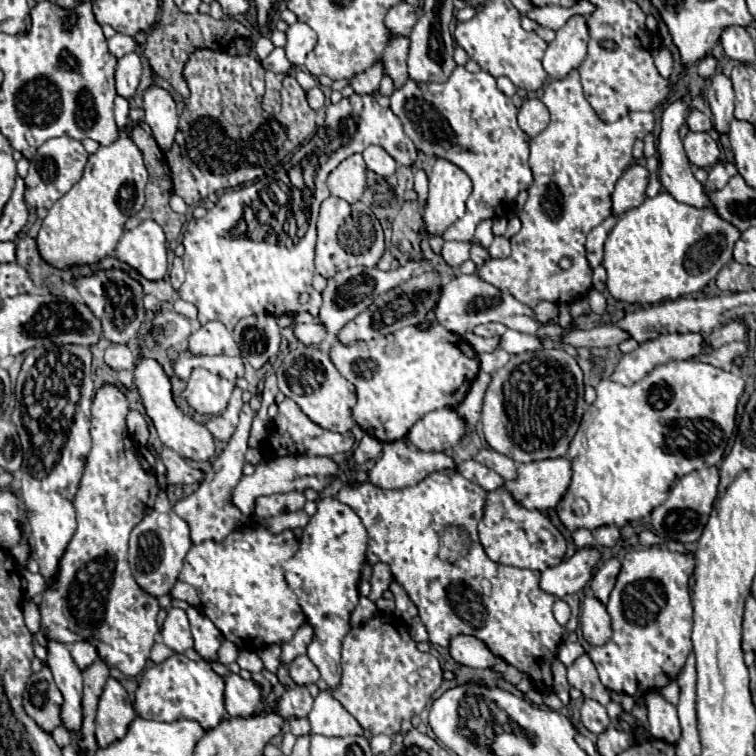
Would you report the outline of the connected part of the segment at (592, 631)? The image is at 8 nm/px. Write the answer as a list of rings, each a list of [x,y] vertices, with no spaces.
[[[586,595],[581,603],[580,626],[584,639],[590,645],[604,645],[612,637],[606,605],[594,595]]]

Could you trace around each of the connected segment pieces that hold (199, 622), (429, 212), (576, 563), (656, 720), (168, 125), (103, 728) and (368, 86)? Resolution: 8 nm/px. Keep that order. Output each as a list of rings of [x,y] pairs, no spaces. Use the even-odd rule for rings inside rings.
[[[188,607],[186,609],[188,621],[190,621],[190,631],[194,637],[194,649],[206,659],[216,659],[216,651],[222,641],[222,633],[216,629],[216,625],[198,609],[198,607]]]
[[[436,159],[428,179],[430,195],[424,209],[424,223],[428,233],[442,235],[450,223],[464,215],[464,203],[472,193],[472,181],[448,159]]]
[[[596,549],[576,551],[570,559],[540,573],[540,589],[554,597],[578,593],[592,577],[592,567],[598,563]]]
[[[648,693],[644,697],[648,709],[648,733],[654,739],[674,745],[680,737],[680,721],[676,707],[670,705],[660,693]]]
[[[150,85],[144,93],[144,113],[160,149],[168,151],[178,131],[178,111],[172,95],[158,85]]]
[[[108,679],[104,685],[104,693],[100,695],[98,715],[96,715],[96,741],[100,749],[120,741],[130,723],[136,719],[136,711],[126,689],[116,681]]]
[[[376,61],[370,69],[358,73],[356,77],[350,79],[350,85],[356,93],[374,93],[380,85],[380,79],[382,79],[382,73],[384,73],[384,67],[382,67],[382,61]]]

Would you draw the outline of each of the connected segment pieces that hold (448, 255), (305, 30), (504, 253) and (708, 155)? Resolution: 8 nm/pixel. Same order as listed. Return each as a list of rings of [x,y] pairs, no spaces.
[[[446,241],[442,247],[442,257],[448,265],[458,267],[460,263],[464,263],[466,259],[470,259],[470,247],[474,243],[472,241]]]
[[[294,23],[286,31],[286,57],[292,65],[304,65],[306,55],[314,49],[316,37],[314,31],[306,23]]]
[[[494,237],[492,245],[488,247],[492,259],[506,259],[510,257],[510,241],[506,237]]]
[[[688,133],[684,137],[684,149],[690,163],[698,167],[712,167],[718,161],[718,143],[708,133]]]

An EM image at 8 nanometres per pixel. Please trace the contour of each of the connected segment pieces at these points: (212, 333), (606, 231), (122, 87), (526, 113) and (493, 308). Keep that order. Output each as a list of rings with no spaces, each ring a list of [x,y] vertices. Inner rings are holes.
[[[208,321],[190,335],[190,351],[194,355],[240,355],[240,349],[220,321]]]
[[[610,215],[608,219],[604,219],[598,227],[594,227],[590,233],[588,233],[588,239],[586,239],[586,253],[588,253],[588,261],[592,267],[598,267],[602,263],[602,257],[604,257],[604,243],[612,231],[612,227],[616,225],[616,215]]]
[[[128,53],[118,59],[116,65],[116,91],[118,95],[130,99],[136,93],[142,75],[142,59],[138,53]]]
[[[532,97],[532,99],[526,99],[524,105],[520,107],[520,113],[518,113],[518,125],[522,131],[526,131],[528,137],[536,137],[542,129],[546,129],[548,125],[548,113],[546,113],[546,107],[542,105],[540,99]]]
[[[476,273],[454,277],[446,285],[442,285],[442,297],[438,301],[438,309],[434,311],[434,315],[440,325],[444,325],[446,329],[450,329],[452,333],[458,333],[458,335],[464,335],[466,331],[472,331],[476,325],[490,323],[490,321],[498,321],[498,323],[506,325],[508,329],[514,329],[514,331],[520,331],[526,335],[536,335],[536,331],[546,325],[536,319],[534,311],[528,305],[524,305],[518,299],[514,299],[512,295],[496,289],[494,285],[482,281]]]

